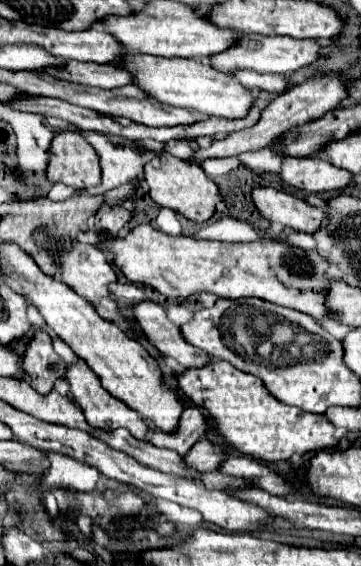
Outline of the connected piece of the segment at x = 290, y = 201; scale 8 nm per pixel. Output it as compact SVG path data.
M272 187L254 189L252 199L262 217L266 217L270 223L288 225L294 231L316 233L328 219L322 209L312 207L304 199Z

